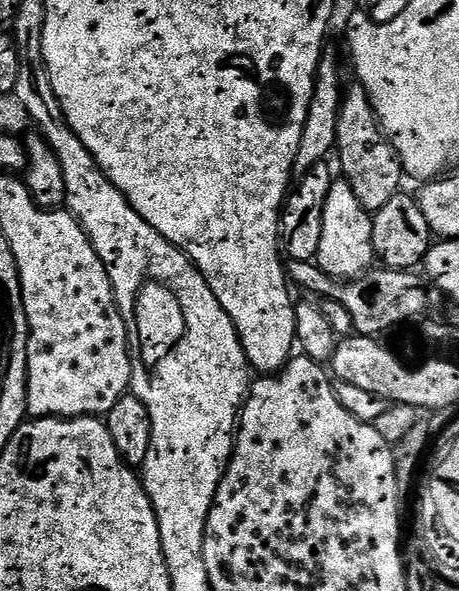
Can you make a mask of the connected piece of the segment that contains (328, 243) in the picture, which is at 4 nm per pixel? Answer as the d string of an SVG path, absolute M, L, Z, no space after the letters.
M343 178L334 179L333 185L327 190L327 200L323 202L323 232L319 238L319 250L315 257L317 267L321 268L326 274L332 278L357 278L361 273L366 271L374 263L375 253L373 243L371 242L371 226L373 225L373 217L369 211L359 202L359 198L355 198L355 190L351 190L351 186Z

